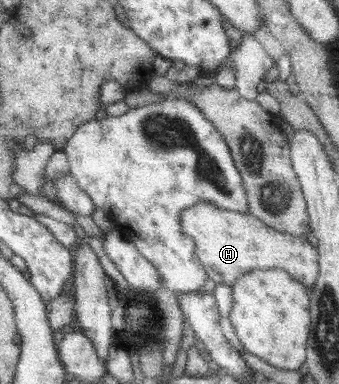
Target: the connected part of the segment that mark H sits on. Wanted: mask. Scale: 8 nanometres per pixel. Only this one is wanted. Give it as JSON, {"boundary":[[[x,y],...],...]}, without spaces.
{"boundary":[[[200,203],[184,210],[180,215],[180,230],[182,235],[186,235],[194,241],[194,253],[200,266],[205,270],[207,278],[214,283],[225,284],[232,287],[234,281],[245,272],[254,269],[281,268],[293,281],[298,281],[304,285],[306,291],[310,291],[317,277],[317,258],[316,248],[312,248],[305,237],[294,237],[286,235],[273,228],[264,225],[260,220],[250,214],[229,212],[216,208],[212,204]]]}

